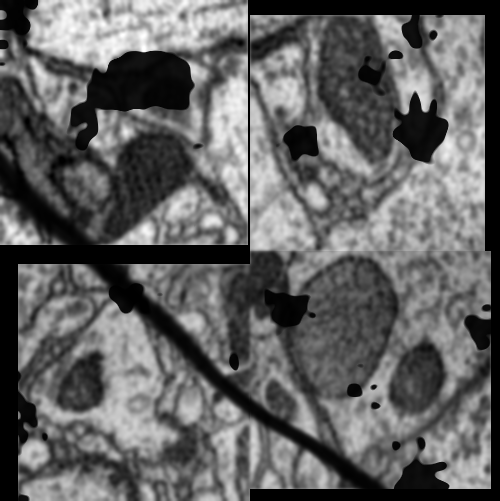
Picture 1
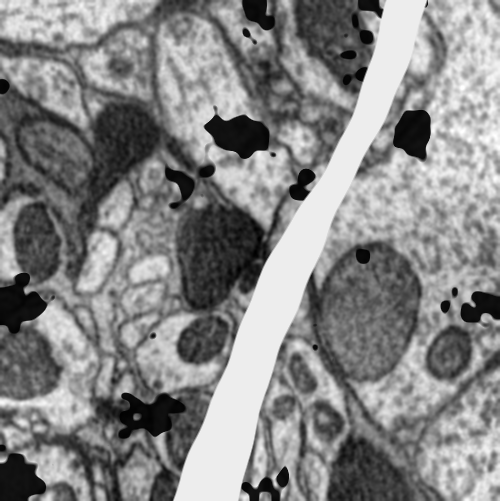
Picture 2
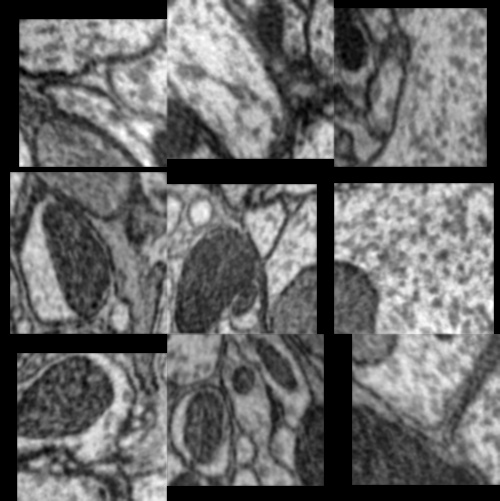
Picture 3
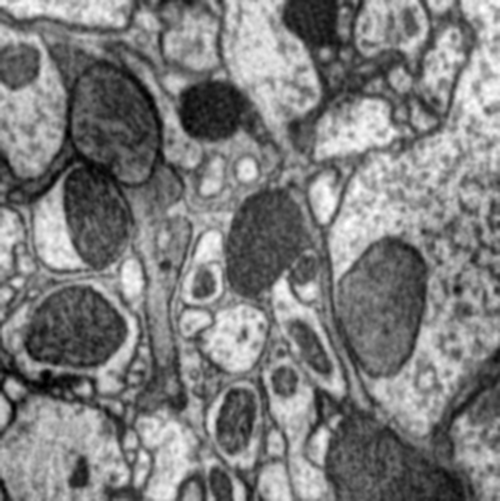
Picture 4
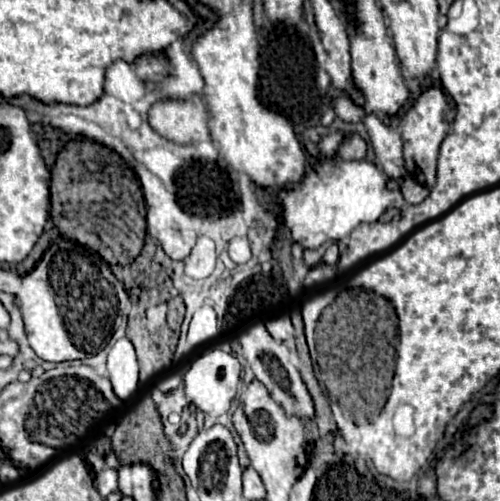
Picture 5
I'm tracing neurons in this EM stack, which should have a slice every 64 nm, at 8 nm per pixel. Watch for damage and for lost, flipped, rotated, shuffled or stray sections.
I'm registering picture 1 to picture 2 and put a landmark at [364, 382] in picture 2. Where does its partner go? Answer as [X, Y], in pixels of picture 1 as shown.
[337, 407]

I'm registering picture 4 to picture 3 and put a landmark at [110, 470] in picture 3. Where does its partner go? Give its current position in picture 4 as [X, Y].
[122, 407]

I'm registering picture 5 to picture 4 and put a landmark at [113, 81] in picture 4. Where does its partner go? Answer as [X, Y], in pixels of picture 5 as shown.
[93, 156]

